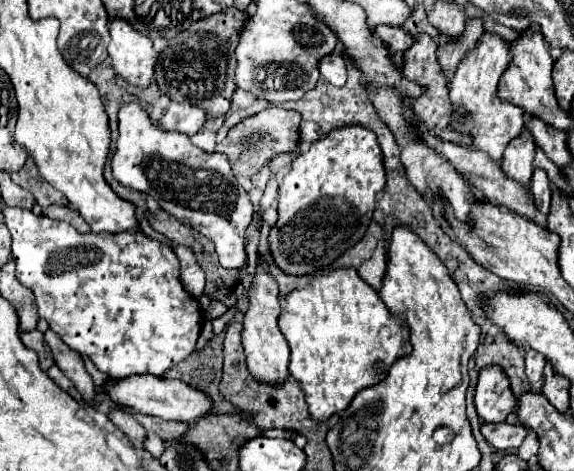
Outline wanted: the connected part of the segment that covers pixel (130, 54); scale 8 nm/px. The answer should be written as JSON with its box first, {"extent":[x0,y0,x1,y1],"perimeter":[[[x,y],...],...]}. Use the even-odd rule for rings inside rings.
{"extent":[107,19,155,89],"perimeter":[[[121,19],[111,21],[109,31],[111,31],[111,43],[107,51],[113,61],[115,73],[123,77],[129,85],[147,89],[155,65],[153,43]]]}

